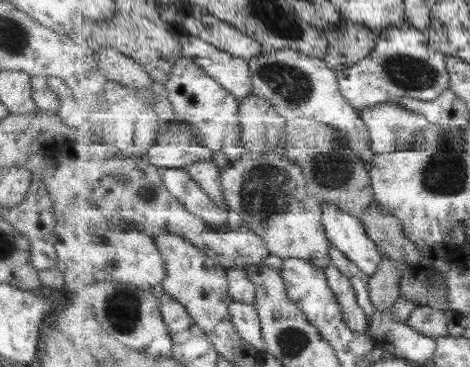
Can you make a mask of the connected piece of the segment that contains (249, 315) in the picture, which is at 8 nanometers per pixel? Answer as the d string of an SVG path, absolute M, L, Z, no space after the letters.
M233 301L230 303L230 314L243 341L266 351L267 342L263 339L262 322L256 306L243 301Z

